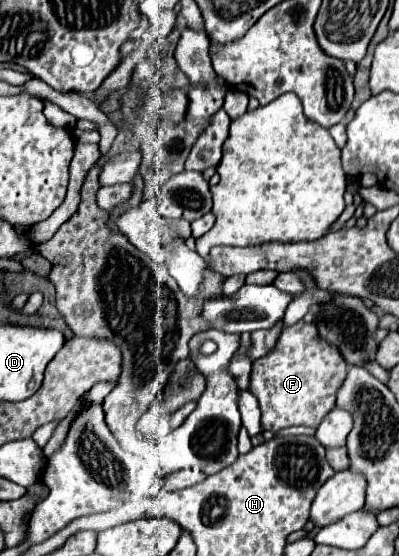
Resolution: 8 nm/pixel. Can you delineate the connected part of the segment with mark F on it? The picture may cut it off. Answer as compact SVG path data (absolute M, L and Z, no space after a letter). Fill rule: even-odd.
M304 320L284 326L274 350L258 358L252 364L250 392L258 398L262 410L262 428L278 432L286 426L310 426L318 428L328 410L336 404L336 390L348 372L348 362L340 350L328 344L316 330L314 324Z

